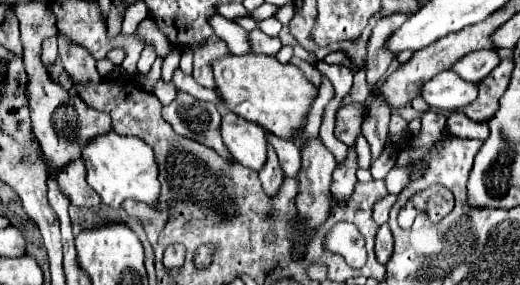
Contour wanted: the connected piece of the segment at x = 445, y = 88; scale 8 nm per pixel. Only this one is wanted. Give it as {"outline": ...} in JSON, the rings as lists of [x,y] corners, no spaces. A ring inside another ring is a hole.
{"outline":[[[446,70],[434,76],[432,80],[428,80],[422,86],[420,96],[430,108],[456,112],[456,110],[462,110],[466,104],[470,104],[478,96],[478,88],[476,84],[462,80],[452,70]]]}

